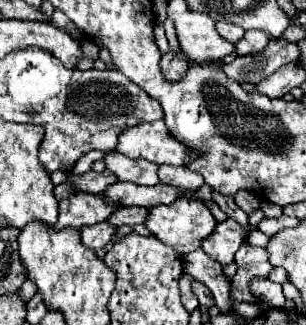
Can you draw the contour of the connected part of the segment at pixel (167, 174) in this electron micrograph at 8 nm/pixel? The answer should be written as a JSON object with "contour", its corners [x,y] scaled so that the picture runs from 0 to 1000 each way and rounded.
{"contour":[[[523,511],[523,560],[582,572],[601,585],[647,585],[667,566],[667,548],[647,529],[621,529],[608,511]]]}

